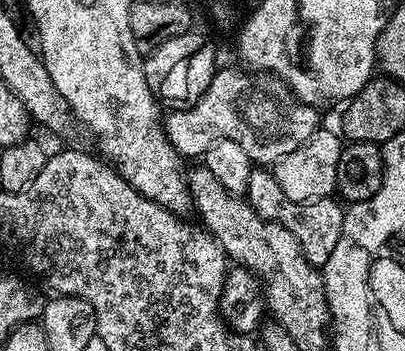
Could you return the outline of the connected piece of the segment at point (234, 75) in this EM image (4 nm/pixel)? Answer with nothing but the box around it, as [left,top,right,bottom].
[163,67,321,166]

